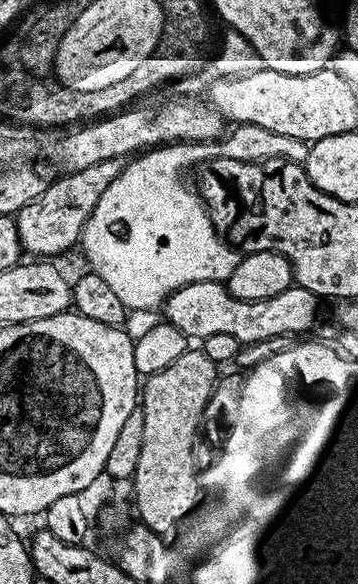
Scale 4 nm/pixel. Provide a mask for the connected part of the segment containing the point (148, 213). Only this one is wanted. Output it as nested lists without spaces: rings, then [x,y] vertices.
[[[237,123],[233,127],[233,134],[223,140],[206,143],[184,142],[181,144],[167,144],[157,148],[147,149],[139,153],[133,160],[127,161],[122,167],[120,176],[108,184],[104,196],[100,196],[100,204],[92,212],[86,226],[82,229],[80,250],[86,253],[90,261],[89,269],[120,296],[127,311],[154,310],[165,303],[167,297],[174,291],[184,288],[188,284],[197,282],[225,283],[232,276],[240,257],[239,251],[231,246],[214,230],[209,211],[201,200],[197,191],[184,188],[182,172],[184,168],[197,167],[213,158],[244,160],[245,162],[261,162],[270,158],[288,158],[293,162],[305,163],[310,146],[298,146],[298,140],[292,137],[280,136],[260,128],[259,125]]]

